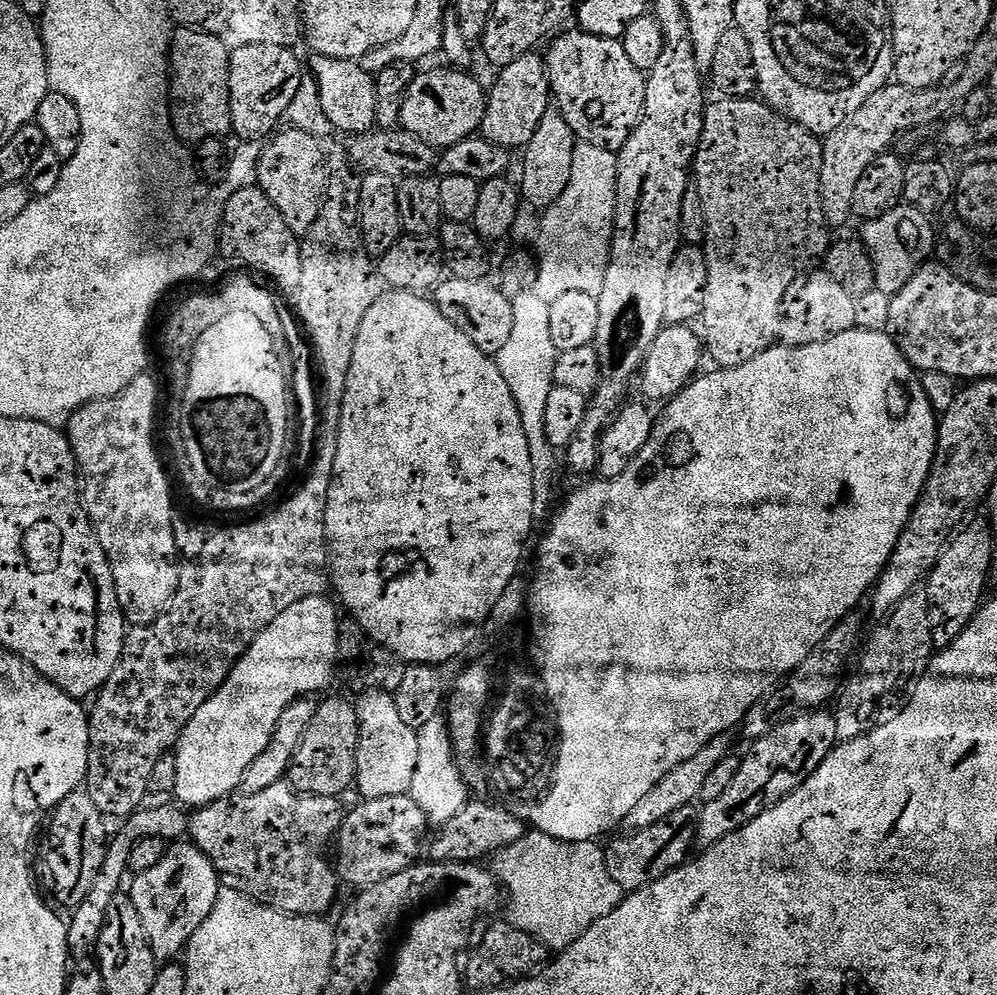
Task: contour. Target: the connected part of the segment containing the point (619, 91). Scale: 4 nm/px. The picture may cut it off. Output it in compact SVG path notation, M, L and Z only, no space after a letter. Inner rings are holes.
M583 30L575 31L565 31L547 45L551 99L560 115L566 118L577 141L619 153L644 117L648 85L645 73L639 72L629 62L630 58L620 40L595 36Z

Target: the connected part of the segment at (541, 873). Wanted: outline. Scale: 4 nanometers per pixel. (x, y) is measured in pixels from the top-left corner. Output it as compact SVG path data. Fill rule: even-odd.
M535 830L529 831L516 844L509 844L495 857L494 875L506 889L506 900L512 903L511 923L518 925L526 934L534 934L550 950L563 950L570 947L575 940L582 938L586 930L598 918L606 918L623 902L625 891L610 878L604 861L604 848L599 843L562 842L550 838L546 834Z

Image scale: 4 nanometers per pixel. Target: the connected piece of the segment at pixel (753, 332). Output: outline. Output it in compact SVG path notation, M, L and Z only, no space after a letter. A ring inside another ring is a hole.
M720 98L717 104L709 103L704 110L704 129L700 135L700 144L696 148L694 161L694 185L701 196L702 206L705 208L705 240L702 245L704 257L708 263L708 287L712 289L708 294L708 307L702 340L706 345L709 357L717 360L720 368L737 368L750 362L758 354L773 347L777 343L778 322L780 321L780 307L782 298L786 298L786 290L791 284L797 283L813 267L812 264L821 259L828 250L830 243L830 229L824 220L822 198L820 197L820 171L822 170L822 154L824 145L821 137L815 136L810 130L798 126L794 121L775 112L760 98Z

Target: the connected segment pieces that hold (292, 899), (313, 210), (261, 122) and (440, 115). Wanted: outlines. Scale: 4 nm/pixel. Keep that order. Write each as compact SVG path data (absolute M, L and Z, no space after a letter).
M281 782L274 786L269 786L267 790L262 790L258 794L242 796L233 794L223 796L222 799L214 801L212 804L205 804L203 808L193 811L192 817L188 820L188 832L191 843L203 850L208 855L208 861L214 866L214 870L220 875L220 883L223 887L241 892L244 896L249 896L251 900L256 900L260 904L267 904L269 908L277 908L279 912L287 912L290 916L314 916L323 917L324 912L332 908L332 903L336 900L336 884L338 885L338 873L330 859L330 845L337 839L340 826L344 822L345 809L340 809L341 801L334 796L315 796L309 792L298 792L291 783Z
M291 126L277 131L261 147L260 162L254 169L255 183L264 191L266 198L270 198L278 214L282 214L282 222L290 226L297 238L303 238L310 226L314 226L328 185L330 168L324 165L324 152L314 137L312 132Z
M265 44L231 49L228 57L228 85L232 132L237 136L237 141L260 142L271 137L281 127L302 75L300 60L294 53L292 48Z
M451 66L443 67L432 68L429 72L417 71L414 82L410 82L410 90L406 90L404 101L400 103L399 127L437 150L454 146L467 136L477 135L488 105L486 88L468 76L472 74Z

